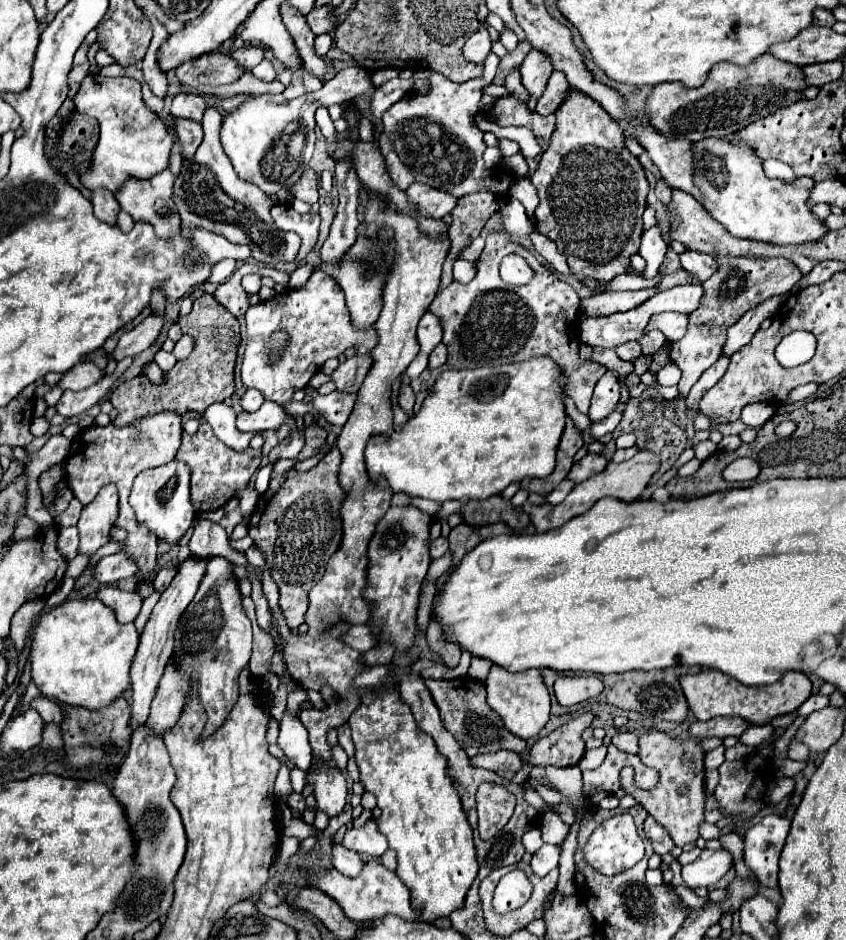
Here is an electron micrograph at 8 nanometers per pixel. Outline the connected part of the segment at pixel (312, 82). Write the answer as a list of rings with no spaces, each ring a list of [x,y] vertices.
[[[302,66],[298,71],[294,71],[290,86],[282,94],[286,99],[291,100],[308,93],[308,91],[320,91],[320,89],[322,89],[322,81],[312,77],[312,73],[306,71]]]

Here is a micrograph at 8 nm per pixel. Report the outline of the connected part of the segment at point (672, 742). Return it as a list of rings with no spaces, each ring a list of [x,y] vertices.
[[[648,731],[640,737],[638,757],[644,765],[658,769],[660,783],[652,791],[640,791],[634,787],[634,769],[624,767],[620,773],[620,783],[626,795],[632,795],[646,811],[652,815],[672,837],[678,847],[694,843],[700,839],[700,825],[704,823],[704,751],[698,747],[696,739],[672,739],[666,733]]]

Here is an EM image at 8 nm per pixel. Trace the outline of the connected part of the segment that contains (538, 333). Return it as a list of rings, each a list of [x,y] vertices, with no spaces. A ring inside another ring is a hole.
[[[490,231],[486,239],[486,247],[476,261],[476,277],[468,283],[450,283],[442,289],[430,305],[430,311],[440,317],[444,339],[442,343],[448,347],[448,361],[430,371],[422,371],[420,377],[412,379],[412,389],[416,393],[414,415],[422,407],[422,401],[434,387],[438,373],[448,369],[476,369],[486,365],[504,365],[518,363],[530,359],[532,355],[548,355],[552,357],[560,369],[564,369],[566,377],[566,395],[574,399],[580,413],[588,413],[594,385],[606,373],[604,365],[594,361],[582,361],[578,357],[580,341],[578,341],[578,307],[580,299],[576,291],[562,279],[558,279],[550,269],[546,269],[532,251],[514,243],[506,233]],[[518,253],[522,255],[530,267],[536,271],[536,277],[522,287],[508,285],[502,281],[498,273],[498,265],[502,255]]]

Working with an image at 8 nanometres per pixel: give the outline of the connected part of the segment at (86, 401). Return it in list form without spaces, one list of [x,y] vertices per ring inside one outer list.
[[[122,359],[122,361],[118,361],[116,371],[110,375],[104,375],[94,387],[88,387],[84,391],[64,391],[62,399],[56,405],[58,413],[64,417],[74,417],[74,415],[80,415],[80,413],[88,411],[90,407],[98,405],[102,399],[106,399],[108,391],[112,389],[116,379],[128,369],[128,365],[130,365],[130,359]]]

